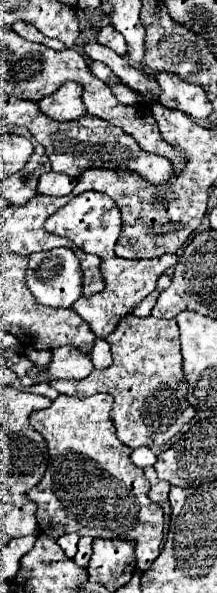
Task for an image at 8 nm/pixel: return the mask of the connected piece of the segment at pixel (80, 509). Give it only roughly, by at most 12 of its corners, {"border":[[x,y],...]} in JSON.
{"border":[[58,395],[30,417],[50,467],[40,533],[136,541],[164,515],[110,421],[112,397]]}

